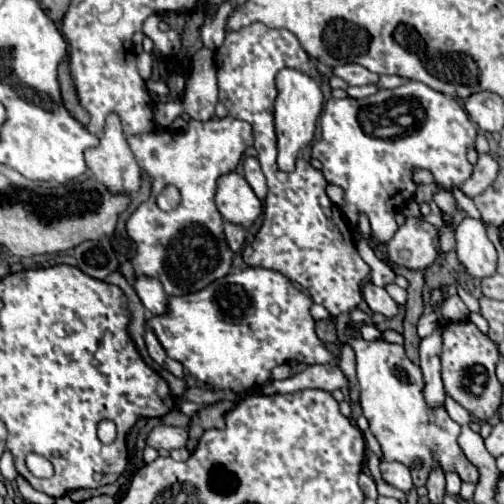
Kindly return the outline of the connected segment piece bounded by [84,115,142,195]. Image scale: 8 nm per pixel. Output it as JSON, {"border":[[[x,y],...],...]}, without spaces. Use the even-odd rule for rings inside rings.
{"border":[[[108,115],[106,119],[106,125],[104,125],[104,131],[100,135],[100,143],[98,147],[92,147],[88,149],[86,153],[86,165],[88,169],[92,171],[92,175],[114,195],[134,195],[138,189],[140,189],[140,167],[126,143],[126,137],[122,133],[122,127],[120,127],[120,119],[116,115]]]}

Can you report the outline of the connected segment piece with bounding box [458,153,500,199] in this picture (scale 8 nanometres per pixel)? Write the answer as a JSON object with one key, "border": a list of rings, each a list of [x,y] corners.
{"border":[[[490,153],[480,155],[480,157],[478,157],[478,163],[474,165],[474,171],[472,171],[470,179],[466,179],[458,189],[460,189],[466,197],[474,199],[476,195],[480,195],[484,189],[488,189],[488,187],[492,185],[492,181],[494,181],[496,175],[498,175],[498,169],[500,169],[500,167],[498,167],[498,161],[496,161],[494,155],[490,155]]]}

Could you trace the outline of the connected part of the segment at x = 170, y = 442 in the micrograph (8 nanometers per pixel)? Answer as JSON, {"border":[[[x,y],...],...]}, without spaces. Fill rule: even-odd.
{"border":[[[158,425],[148,435],[148,445],[152,445],[154,449],[166,449],[166,451],[186,447],[186,441],[188,441],[188,431],[184,427]]]}

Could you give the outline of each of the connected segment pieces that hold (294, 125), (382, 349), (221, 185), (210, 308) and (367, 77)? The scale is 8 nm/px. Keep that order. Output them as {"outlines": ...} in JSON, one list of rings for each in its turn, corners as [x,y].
{"outlines":[[[[284,69],[280,71],[276,81],[278,81],[278,97],[276,97],[274,113],[276,113],[276,135],[278,135],[278,169],[294,171],[298,153],[306,149],[308,143],[314,139],[316,121],[322,113],[324,97],[322,97],[320,85],[300,71]]],[[[348,329],[350,347],[356,353],[356,375],[360,387],[360,405],[364,417],[370,423],[372,435],[378,439],[384,461],[400,461],[410,465],[412,457],[422,457],[424,467],[412,471],[414,485],[426,485],[426,479],[434,467],[440,467],[444,473],[452,471],[466,483],[478,483],[480,473],[468,461],[458,445],[460,425],[450,419],[446,407],[430,407],[424,399],[424,377],[420,365],[412,363],[404,355],[402,345],[378,341],[364,341],[358,329]]],[[[238,173],[222,175],[218,181],[216,207],[224,221],[248,229],[262,213],[262,201]]],[[[246,267],[244,271],[228,273],[224,279],[218,279],[204,287],[198,293],[190,293],[184,297],[170,297],[168,313],[152,317],[148,325],[156,331],[166,353],[180,361],[184,369],[196,377],[200,383],[216,391],[234,391],[242,393],[252,387],[264,385],[272,377],[272,369],[276,365],[298,361],[298,363],[328,363],[338,365],[338,357],[318,339],[314,331],[314,319],[310,315],[312,299],[300,291],[290,279],[276,271]]],[[[346,63],[334,69],[334,75],[342,77],[348,81],[348,85],[368,85],[368,83],[378,83],[378,75],[368,71],[366,67],[358,63]]]]}

